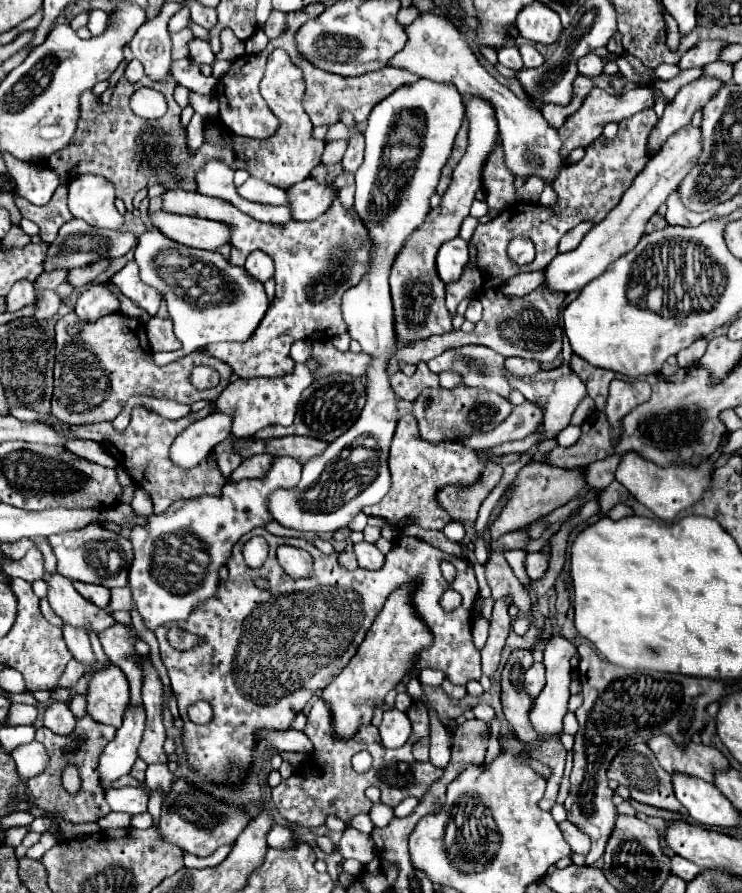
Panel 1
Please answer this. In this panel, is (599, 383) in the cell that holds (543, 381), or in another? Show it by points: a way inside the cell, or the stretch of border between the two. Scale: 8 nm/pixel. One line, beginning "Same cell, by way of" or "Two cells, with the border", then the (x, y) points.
Two cells, with the border (568, 363), (568, 365), (578, 374), (578, 377), (581, 378), (582, 381), (586, 381), (586, 389), (588, 389), (589, 394)

